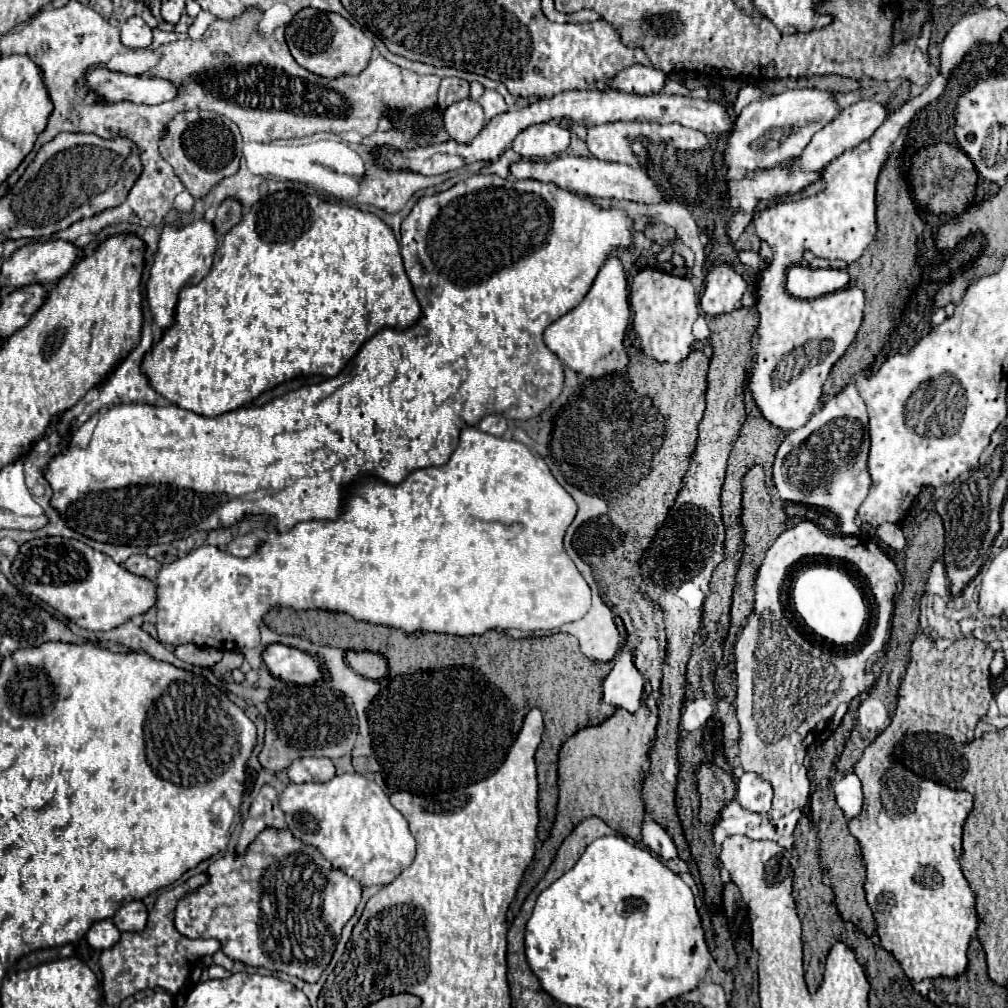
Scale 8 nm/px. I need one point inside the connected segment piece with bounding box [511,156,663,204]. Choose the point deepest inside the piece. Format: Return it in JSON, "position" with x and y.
{"position":[581,175]}

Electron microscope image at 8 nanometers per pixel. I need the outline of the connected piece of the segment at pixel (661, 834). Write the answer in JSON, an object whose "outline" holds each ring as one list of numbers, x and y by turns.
{"outline":[[647,818,643,822,641,828,641,836,643,836,643,846,649,848,651,852,655,852,657,856,661,856,663,860,675,858,677,856,677,848,671,840,671,836,665,832,665,828,661,824,657,824,655,820]]}

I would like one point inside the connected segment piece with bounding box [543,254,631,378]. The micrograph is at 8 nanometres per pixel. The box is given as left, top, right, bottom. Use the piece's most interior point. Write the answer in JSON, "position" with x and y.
{"position":[589,339]}

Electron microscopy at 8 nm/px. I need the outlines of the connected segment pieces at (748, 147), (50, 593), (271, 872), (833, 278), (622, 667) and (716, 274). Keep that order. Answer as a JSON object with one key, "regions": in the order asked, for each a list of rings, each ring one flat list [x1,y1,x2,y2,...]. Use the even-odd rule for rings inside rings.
{"regions":[[[801,88,787,90,777,96,765,96,763,100,751,102,735,120,735,130,729,136,729,146,725,150,725,164,729,170,747,170,757,168,775,168,781,160,799,156,803,148,811,142,813,134,833,122,839,116,839,104,835,92],[779,132,779,136,775,136]],[[35,538,21,544,11,562,11,574,31,596,49,604,85,630,111,630,137,614,145,614,155,604,153,582,131,574,113,562,111,556,93,550,79,540]],[[263,830,247,848,243,856,225,854,221,860,211,862,207,868,209,882,197,892,187,894,175,910,175,928,187,938,217,938,223,952,231,960,239,960,247,966,269,968,297,976,305,982,317,982,321,972,331,962,335,944,343,926,355,914,361,900,361,886,343,872,335,872,321,852,313,846,305,846,293,838,289,830]],[[791,266,787,270,787,292,793,298,819,298,831,292,837,292,849,284,847,270,833,268,809,268,809,266]],[[621,648,613,668,603,682,603,700,617,706,616,711,635,712,643,700,643,676,635,668,629,648],[625,708,625,709,624,709]],[[715,266,705,282,705,292,700,297,701,308,713,316,731,312,745,290,747,282,731,266]]]}

